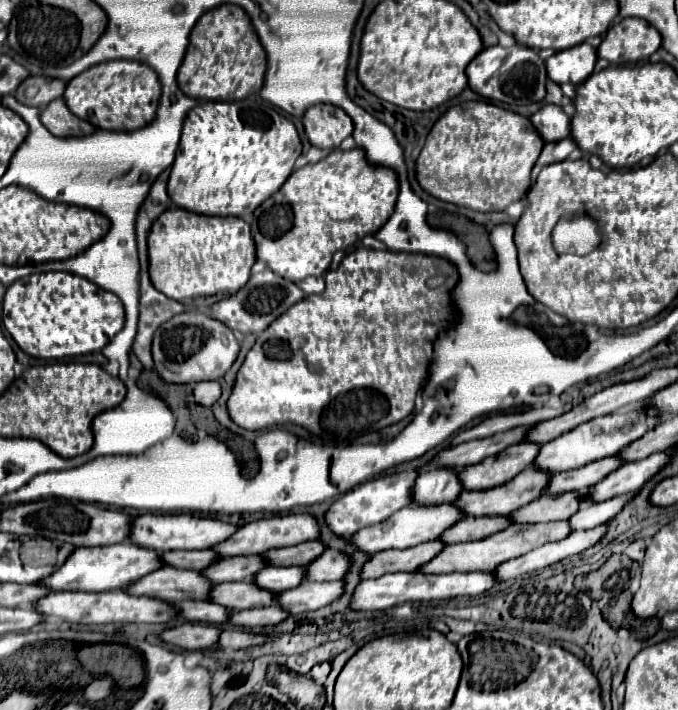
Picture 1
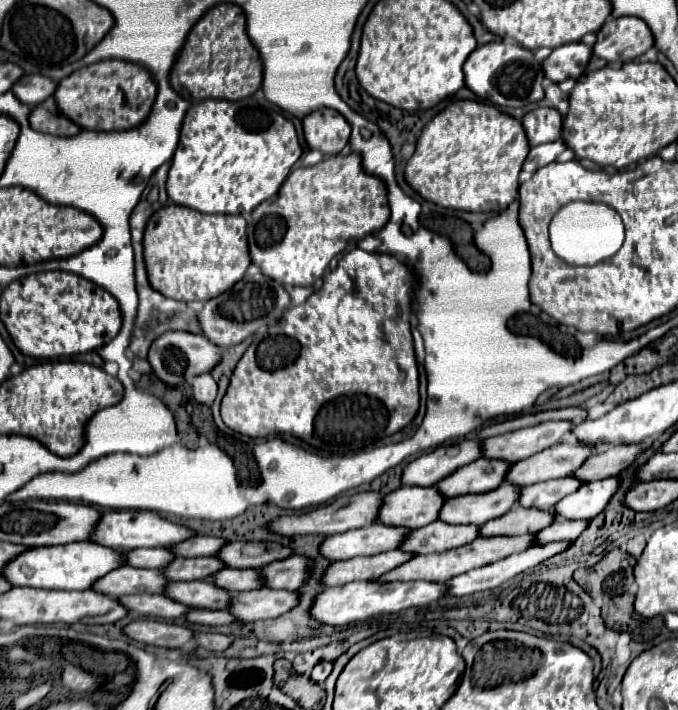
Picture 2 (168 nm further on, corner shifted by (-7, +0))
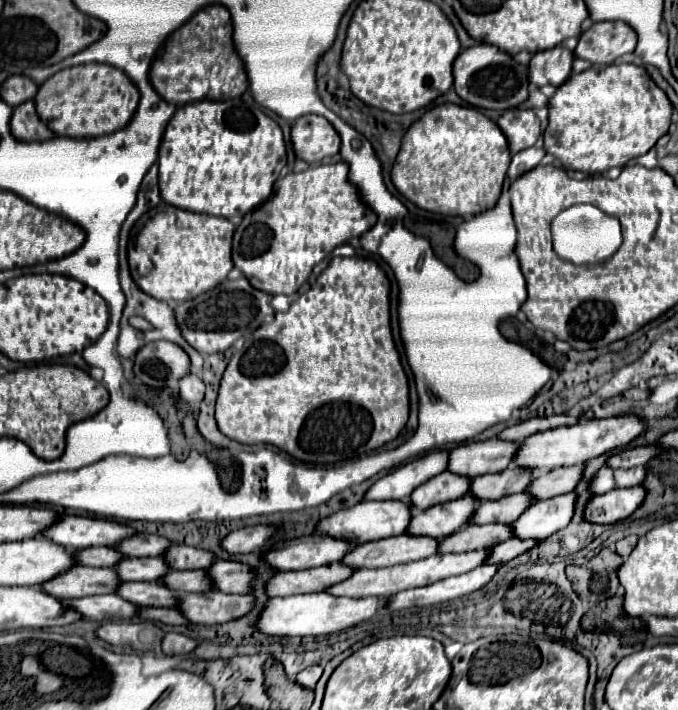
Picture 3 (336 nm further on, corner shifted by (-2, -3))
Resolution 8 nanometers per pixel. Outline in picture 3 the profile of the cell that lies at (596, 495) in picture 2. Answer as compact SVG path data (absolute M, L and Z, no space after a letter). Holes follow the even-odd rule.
M565 493L561 497L545 499L533 503L515 523L515 535L521 539L547 539L549 535L557 533L559 529L565 529L575 513L575 493Z

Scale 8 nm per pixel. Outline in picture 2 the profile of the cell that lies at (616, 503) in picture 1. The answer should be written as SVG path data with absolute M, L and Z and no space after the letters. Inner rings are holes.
M556 520L554 524L546 526L534 536L534 544L542 546L556 540L576 540L576 536L580 536L586 526L588 526L588 520L572 520L572 522Z

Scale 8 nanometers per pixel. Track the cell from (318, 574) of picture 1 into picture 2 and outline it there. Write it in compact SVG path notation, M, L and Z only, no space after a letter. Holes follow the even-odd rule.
M290 556L290 558L274 560L274 562L258 568L258 574L260 574L264 588L296 592L308 574L308 566L310 566L308 558Z

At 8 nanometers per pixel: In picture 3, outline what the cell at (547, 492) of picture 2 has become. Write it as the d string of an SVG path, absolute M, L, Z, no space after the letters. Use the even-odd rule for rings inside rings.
M523 491L521 495L507 495L505 499L481 503L471 523L515 523L515 519L519 519L531 505L533 495L529 491Z

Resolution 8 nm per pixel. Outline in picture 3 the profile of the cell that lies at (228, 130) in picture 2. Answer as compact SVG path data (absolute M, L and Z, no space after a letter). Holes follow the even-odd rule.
M251 93L229 101L193 101L181 105L171 117L161 149L159 149L159 187L161 197L173 207L185 207L217 217L243 217L249 209L265 203L271 193L281 169L287 165L287 145L281 127L263 113Z

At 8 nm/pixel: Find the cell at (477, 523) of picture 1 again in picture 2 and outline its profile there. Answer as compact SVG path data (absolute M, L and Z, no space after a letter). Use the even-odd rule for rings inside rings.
M436 520L428 526L416 528L414 532L410 530L408 536L402 540L400 550L410 554L414 552L414 556L432 554L432 552L458 548L462 544L470 544L470 540L474 538L478 538L478 528L474 526L450 526Z

